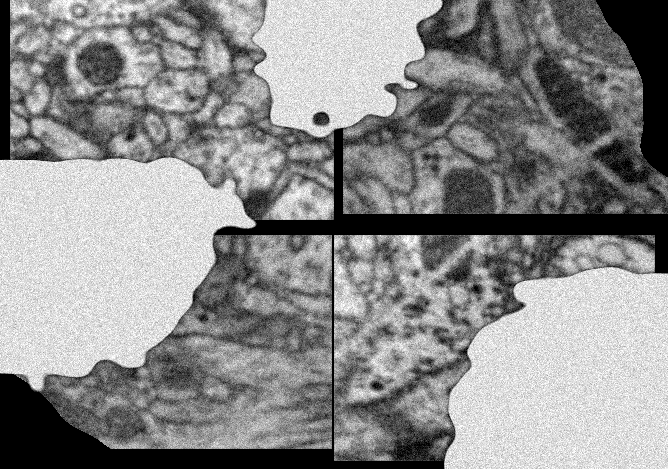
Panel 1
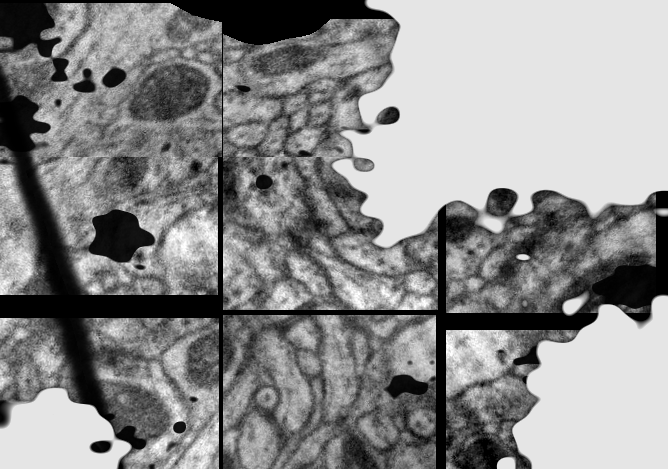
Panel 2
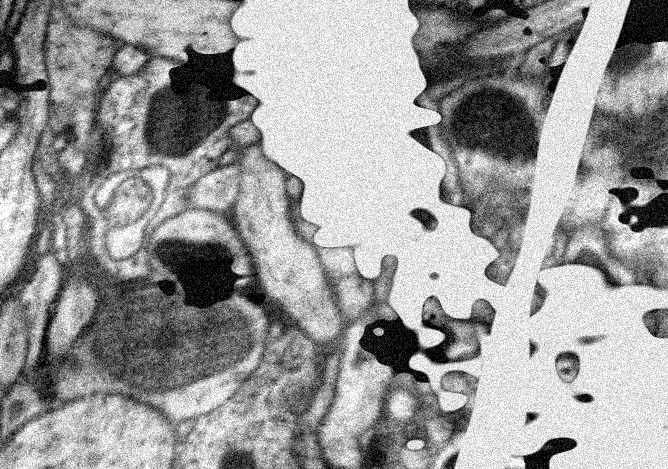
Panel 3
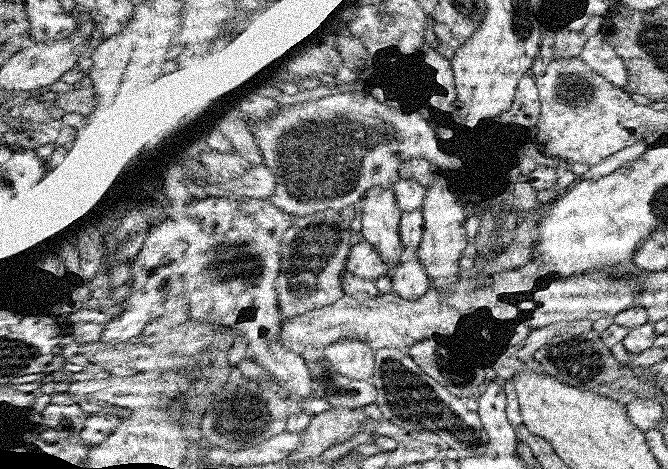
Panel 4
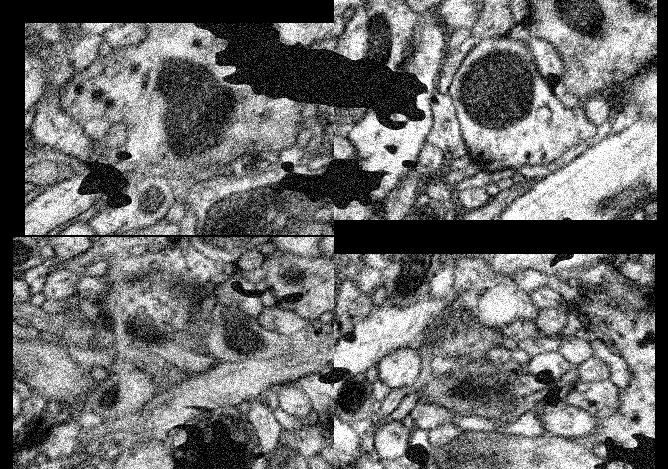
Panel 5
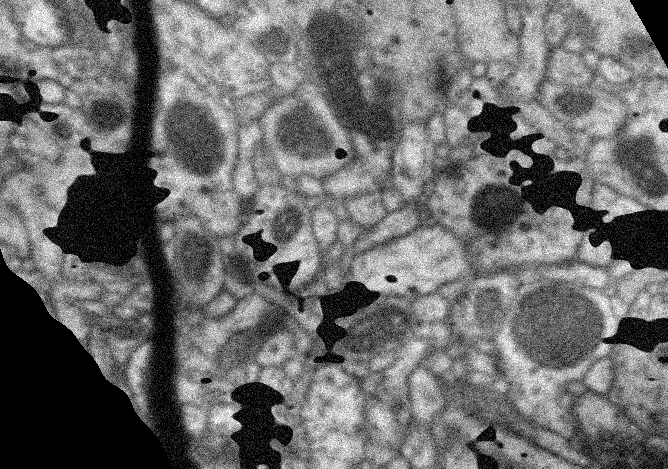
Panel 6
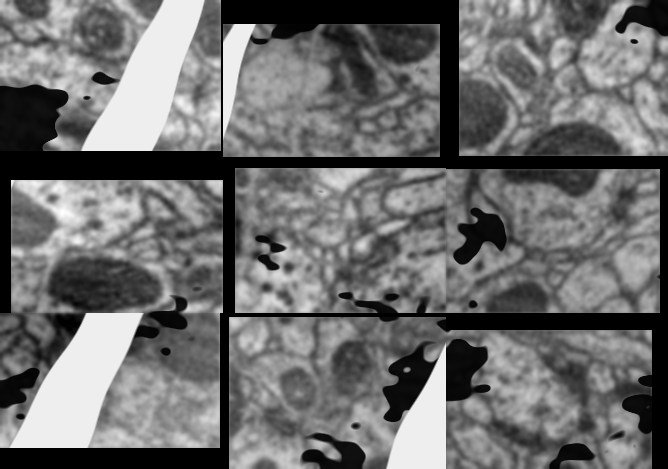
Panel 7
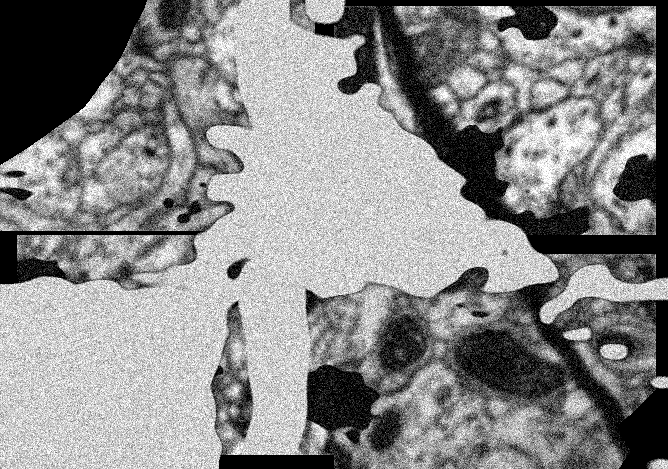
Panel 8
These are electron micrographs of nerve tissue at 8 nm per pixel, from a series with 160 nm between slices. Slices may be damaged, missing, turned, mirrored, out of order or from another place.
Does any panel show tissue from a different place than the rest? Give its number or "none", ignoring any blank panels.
3

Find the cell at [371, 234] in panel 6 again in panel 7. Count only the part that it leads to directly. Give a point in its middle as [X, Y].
[645, 102]

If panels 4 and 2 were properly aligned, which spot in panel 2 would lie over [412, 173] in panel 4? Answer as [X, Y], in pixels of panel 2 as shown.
[287, 274]

